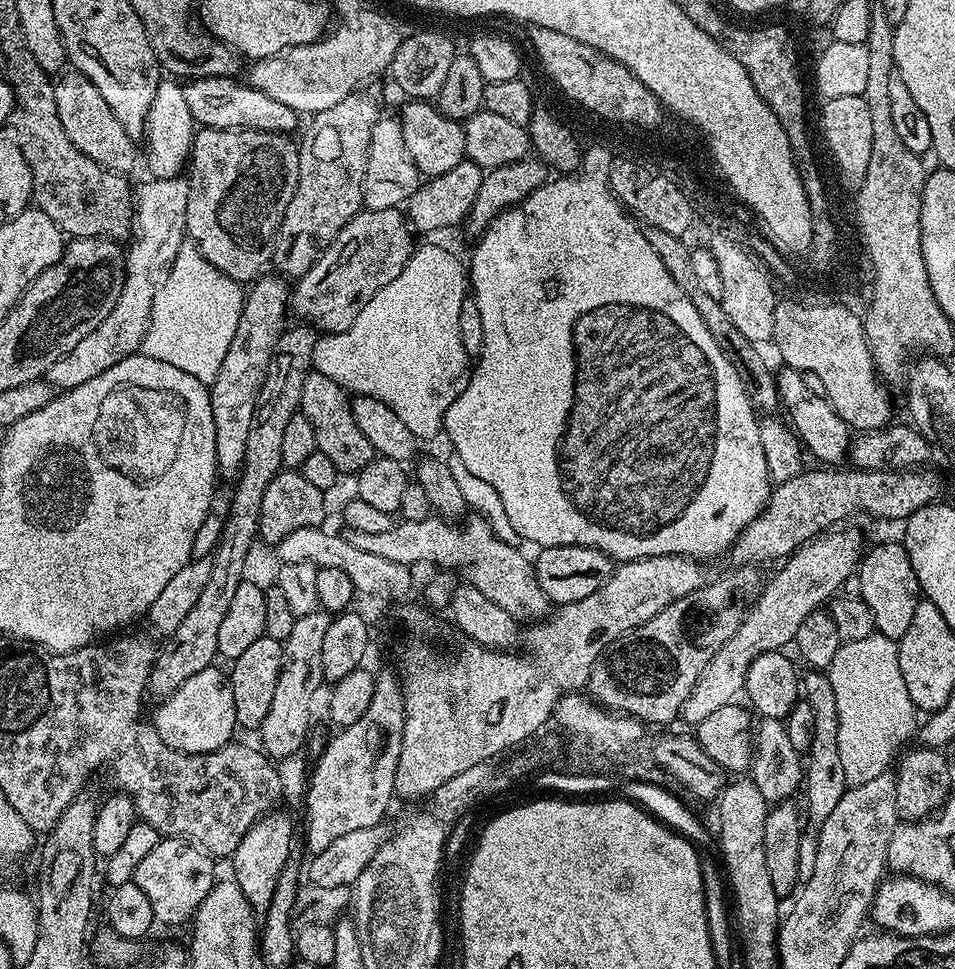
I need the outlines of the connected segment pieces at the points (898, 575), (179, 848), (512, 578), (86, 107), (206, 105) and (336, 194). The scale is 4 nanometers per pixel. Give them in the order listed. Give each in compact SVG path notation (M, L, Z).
M903 543L876 544L869 552L867 549L858 565L858 580L859 576L858 596L866 602L866 606L870 606L870 614L874 614L876 632L898 642L902 634L906 634L911 620L914 619L914 610L922 599L920 583Z
M162 838L138 862L138 870L134 883L146 899L150 902L150 910L154 910L156 924L184 924L195 917L196 911L202 906L206 894L210 894L213 884L218 879L213 857L209 856L203 848L179 838Z
M470 516L463 521L465 524L461 532L451 528L447 519L427 519L419 529L421 532L412 532L408 540L401 542L399 555L421 556L424 559L421 561L424 562L430 561L428 559L437 560L440 566L448 570L464 568L470 584L480 590L490 602L508 611L517 621L532 622L549 615L550 601L546 598L542 586L538 586L533 561L529 557L527 560L519 552L519 547L502 542L502 538L494 534L494 530L485 522L483 516Z
M75 70L65 71L59 79L55 81L56 105L62 130L66 130L66 138L70 138L70 142L74 142L74 146L78 146L86 158L94 158L94 162L103 168L132 174L136 168L136 148L132 145L135 144L134 138L122 130L122 122L114 118L114 110L110 110L110 106L106 106L106 98L98 94L98 86L94 86L90 78Z
M221 74L196 78L191 83L184 88L184 93L197 125L206 128L257 128L263 132L295 133L298 113L290 106L270 98L270 94L262 94L247 82L239 84L227 74Z
M357 90L351 92L346 98L342 98L342 102L338 102L335 106L330 106L330 110L322 110L315 113L311 117L312 120L308 124L308 129L304 132L304 137L299 137L298 147L300 153L298 154L298 186L294 190L294 198L290 198L290 206L286 206L284 216L280 219L280 226L276 230L274 237L274 245L276 249L273 250L272 256L270 252L270 260L276 263L275 271L284 278L299 278L305 276L310 270L310 266L314 266L314 262L320 257L324 249L328 247L328 243L337 236L342 230L342 226L346 226L346 222L350 222L350 218L354 218L356 213L364 208L364 179L366 178L366 162L370 158L370 138L374 134L374 126L382 119L382 112L380 112L380 104L371 96L370 93L364 92L368 90Z

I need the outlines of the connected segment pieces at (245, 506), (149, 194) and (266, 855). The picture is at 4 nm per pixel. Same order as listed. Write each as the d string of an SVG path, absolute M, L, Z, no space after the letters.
M304 322L297 325L297 328L289 327L281 334L274 346L270 370L258 394L254 418L250 422L250 434L246 438L244 459L238 476L238 489L232 496L229 512L226 512L220 545L211 555L213 569L210 571L210 580L203 587L198 602L191 607L186 618L179 623L172 636L163 641L164 648L162 644L156 653L152 671L148 673L146 688L156 698L164 698L176 692L182 682L213 667L215 660L212 659L217 659L218 629L222 626L222 618L226 618L226 610L230 610L230 601L233 600L240 581L245 579L244 563L248 560L252 539L255 541L258 536L262 494L266 494L266 486L270 486L272 479L282 470L282 434L286 431L286 422L297 415L302 386L309 372L313 371L312 355L318 339L317 329Z
M149 179L149 184L137 187L134 192L134 219L130 229L132 245L126 248L126 272L122 294L110 310L110 314L82 342L63 354L57 355L54 366L46 373L49 384L60 390L77 388L90 378L98 378L110 366L122 362L127 356L141 351L144 335L148 329L148 320L152 316L152 299L158 287L158 281L168 277L168 269L180 245L185 241L186 229L184 215L188 201L188 180Z
M276 811L265 812L252 824L230 857L231 875L242 894L246 894L246 902L250 902L252 911L257 914L263 914L270 906L270 898L274 898L274 886L278 886L282 870L290 863L291 856L288 855L292 852L292 820L286 813Z

